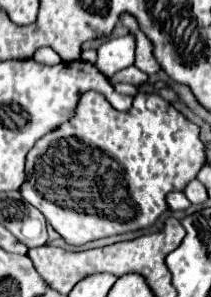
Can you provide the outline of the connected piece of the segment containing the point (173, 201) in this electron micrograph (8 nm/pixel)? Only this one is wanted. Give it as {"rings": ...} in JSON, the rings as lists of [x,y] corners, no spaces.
{"rings":[[[169,193],[167,195],[167,205],[171,211],[183,211],[191,207],[191,201],[183,193]]]}

